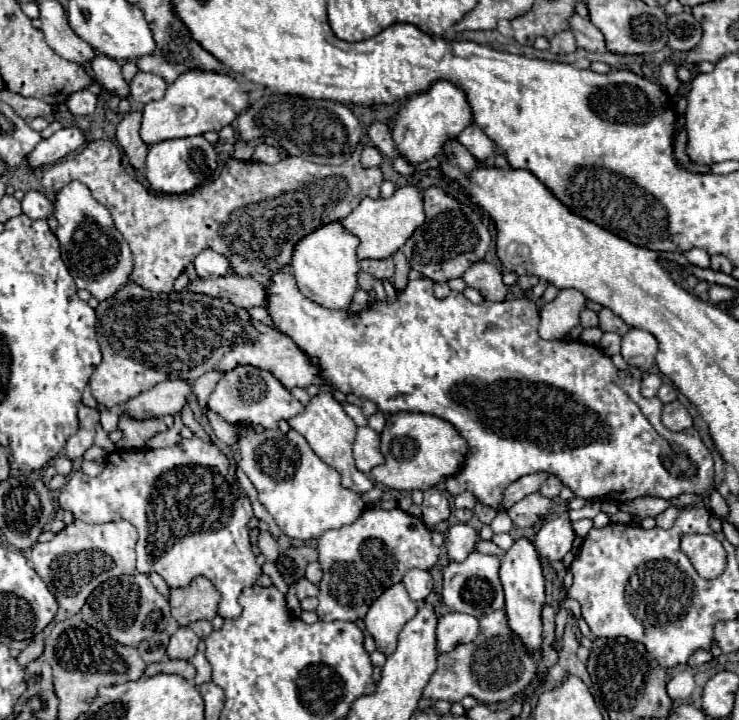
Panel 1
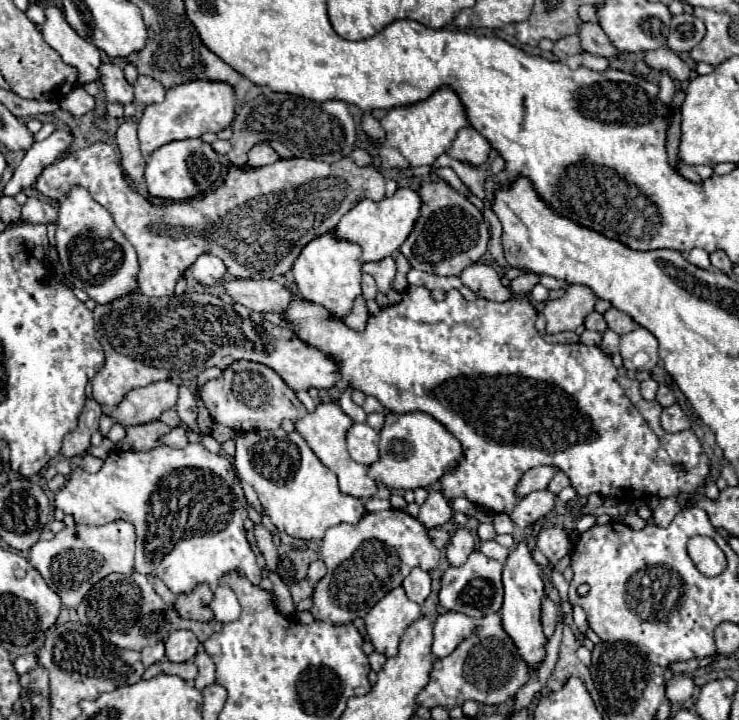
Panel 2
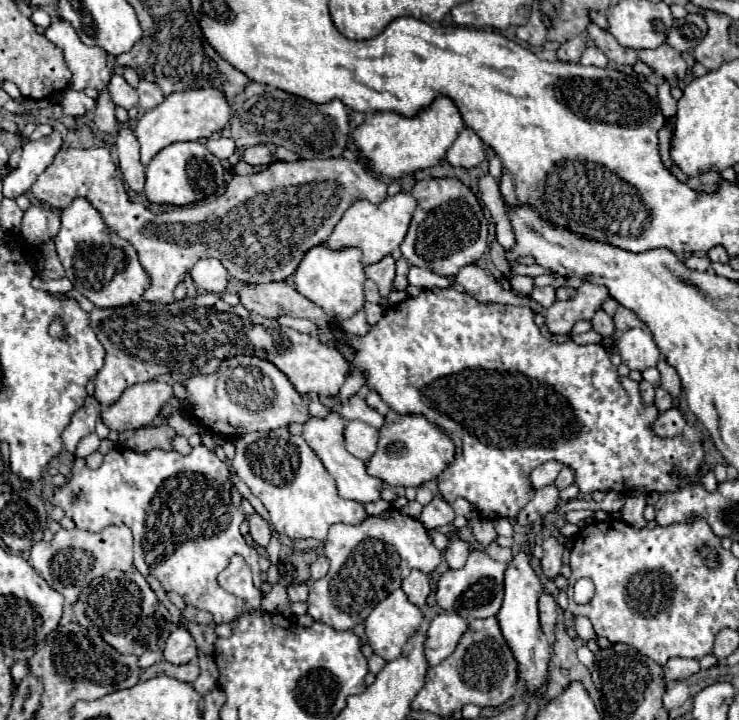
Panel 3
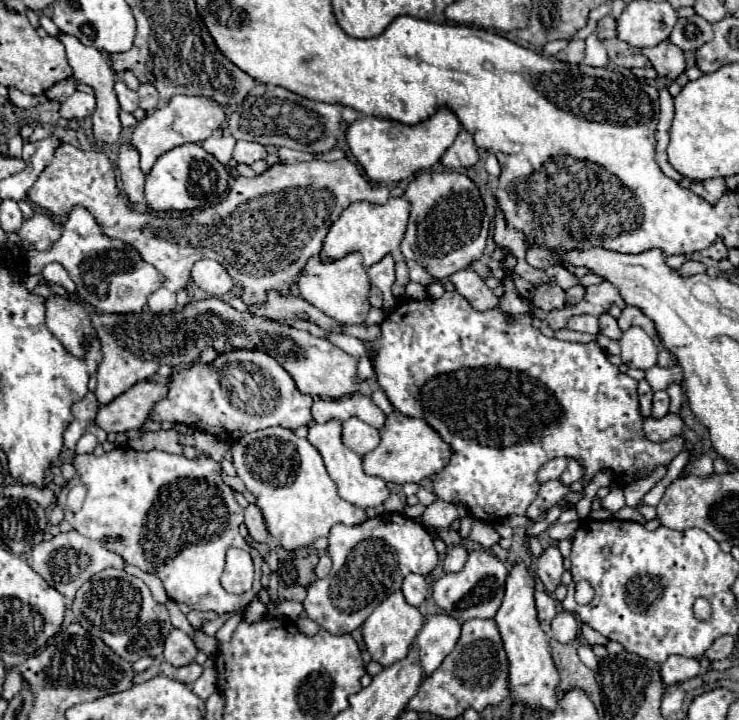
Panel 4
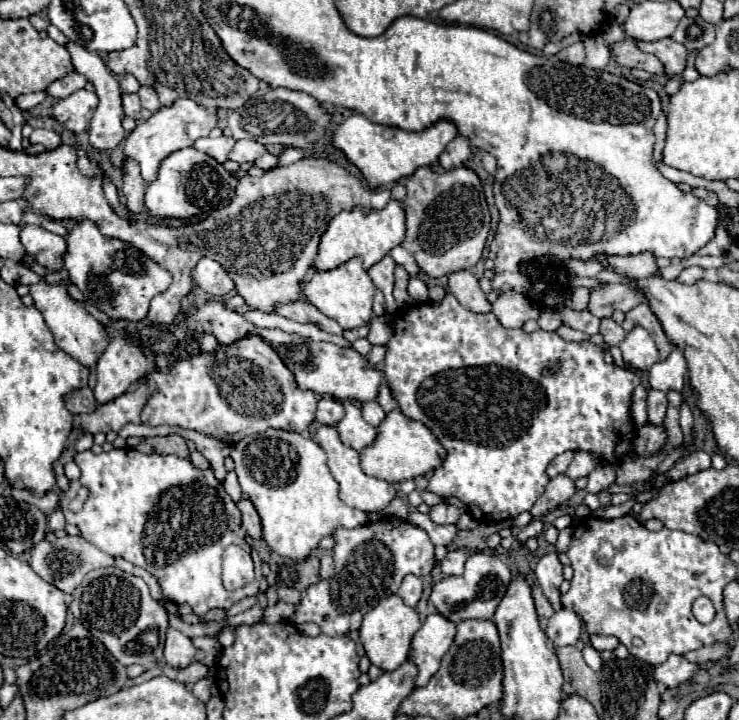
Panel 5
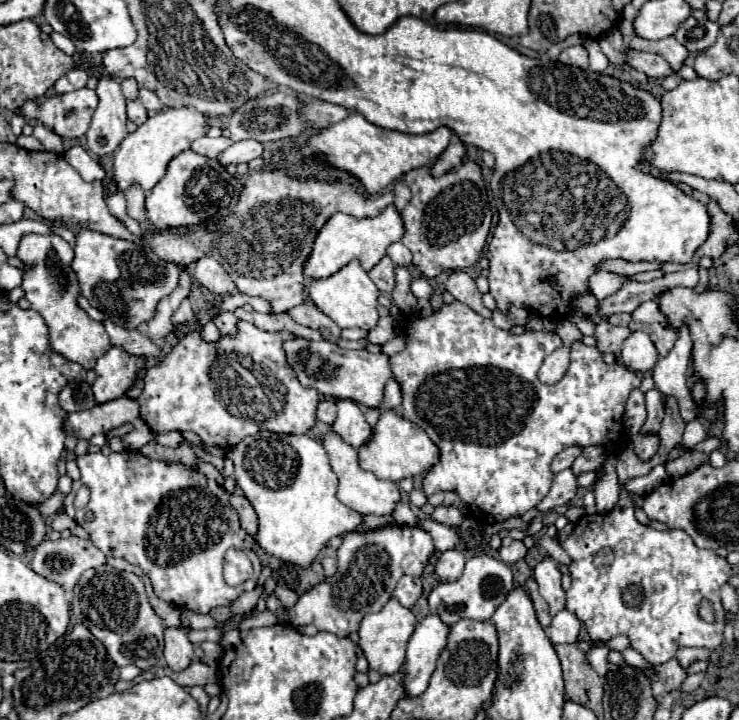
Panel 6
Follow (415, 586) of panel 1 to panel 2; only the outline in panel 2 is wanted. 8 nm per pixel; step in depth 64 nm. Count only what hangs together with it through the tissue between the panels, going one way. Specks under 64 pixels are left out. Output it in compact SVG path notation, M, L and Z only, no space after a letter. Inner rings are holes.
M412 568L412 572L402 582L402 588L404 588L404 592L410 600L414 600L422 606L424 600L428 598L428 594L430 594L430 576L428 576L428 572L424 572L420 568Z

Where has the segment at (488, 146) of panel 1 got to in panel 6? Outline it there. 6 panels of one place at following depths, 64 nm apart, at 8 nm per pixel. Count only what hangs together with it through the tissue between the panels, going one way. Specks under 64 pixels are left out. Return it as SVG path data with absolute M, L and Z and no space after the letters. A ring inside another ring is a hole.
M452 140L450 146L442 152L442 156L440 156L440 158L434 162L434 166L430 168L430 174L432 174L432 176L442 176L444 172L448 172L448 170L452 170L454 166L458 166L458 164L462 162L464 154L466 154L464 144L462 144L460 140Z

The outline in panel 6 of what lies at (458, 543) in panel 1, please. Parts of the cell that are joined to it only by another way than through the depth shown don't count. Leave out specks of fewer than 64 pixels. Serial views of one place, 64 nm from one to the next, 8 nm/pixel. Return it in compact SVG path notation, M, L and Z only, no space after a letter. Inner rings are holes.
M446 550L438 558L434 574L438 576L440 582L454 582L462 576L464 564L466 564L466 558L460 550Z

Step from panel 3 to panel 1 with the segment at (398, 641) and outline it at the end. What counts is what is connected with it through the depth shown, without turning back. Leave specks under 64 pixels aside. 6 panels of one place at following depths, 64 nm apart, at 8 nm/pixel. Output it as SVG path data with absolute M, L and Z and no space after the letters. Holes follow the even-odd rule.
M394 584L388 588L368 610L364 624L368 634L374 638L376 648L386 656L396 650L398 634L404 624L414 618L418 604L410 600L404 584Z

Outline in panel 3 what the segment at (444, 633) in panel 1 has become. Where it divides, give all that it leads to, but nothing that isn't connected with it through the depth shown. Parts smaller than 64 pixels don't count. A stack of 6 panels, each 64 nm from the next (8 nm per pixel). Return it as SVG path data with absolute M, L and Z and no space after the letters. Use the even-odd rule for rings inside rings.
M438 614L432 618L424 640L424 656L428 666L440 664L454 652L464 628L468 628L468 622L456 614Z

